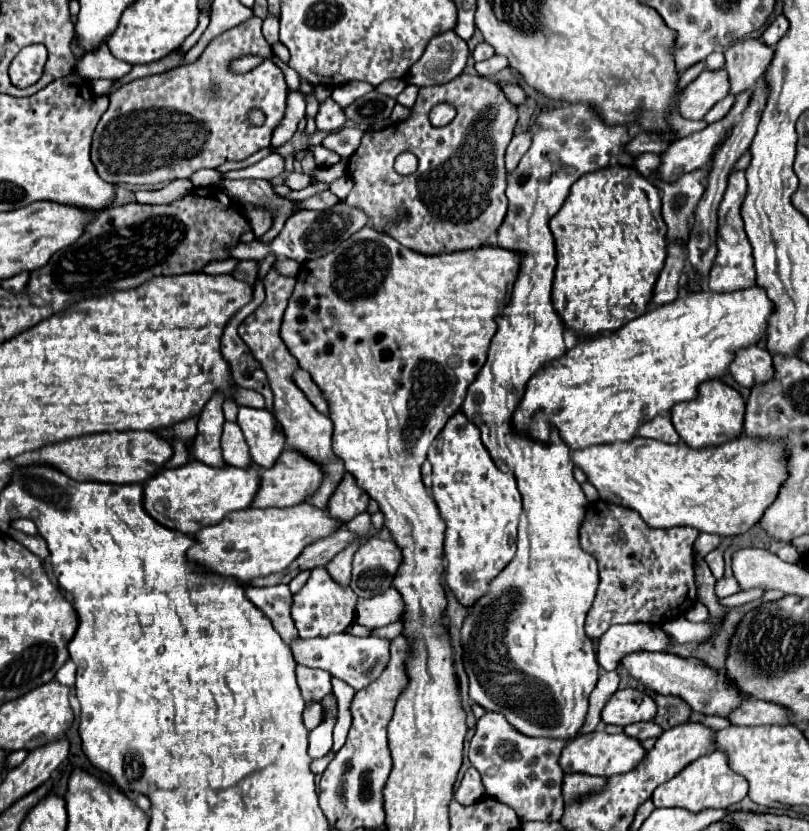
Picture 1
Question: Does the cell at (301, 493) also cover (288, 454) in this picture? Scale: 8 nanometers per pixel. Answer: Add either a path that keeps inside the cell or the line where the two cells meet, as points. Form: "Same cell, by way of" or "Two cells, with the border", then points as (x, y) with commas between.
Same cell, by way of (303, 487)

